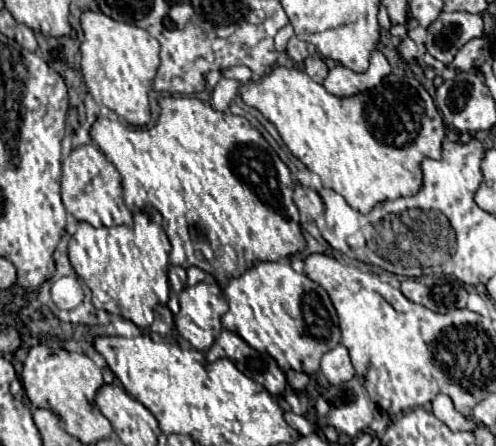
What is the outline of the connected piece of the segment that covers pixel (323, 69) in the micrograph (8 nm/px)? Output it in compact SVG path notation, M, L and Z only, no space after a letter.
M309 56L309 58L305 58L305 72L315 80L315 82L323 82L325 80L325 76L327 76L327 64L321 60L321 58L315 58L315 56Z

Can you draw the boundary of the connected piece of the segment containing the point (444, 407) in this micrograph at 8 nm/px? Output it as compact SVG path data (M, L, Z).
M445 394L435 396L435 400L431 402L431 410L451 430L475 430L475 422L471 422L463 414L459 414L455 410L455 406L453 406L453 400L449 396L445 396Z

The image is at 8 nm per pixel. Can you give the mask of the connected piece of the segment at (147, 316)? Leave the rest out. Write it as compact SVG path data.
M141 210L133 214L133 226L111 226L111 228L93 228L87 222L79 222L77 232L69 240L69 262L75 270L75 274L91 288L93 292L93 304L97 310L107 310L109 314L123 316L137 324L139 328L147 328L153 322L153 308L157 304L167 304L169 300L169 282L167 282L167 270L169 270L169 250L171 244L167 240L167 234L161 226L163 218L157 210Z

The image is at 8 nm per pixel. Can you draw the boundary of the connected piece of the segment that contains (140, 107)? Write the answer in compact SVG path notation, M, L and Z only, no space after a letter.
M83 10L81 28L81 72L93 100L129 124L145 126L151 120L147 92L159 68L159 42L147 30L117 22L99 10Z

